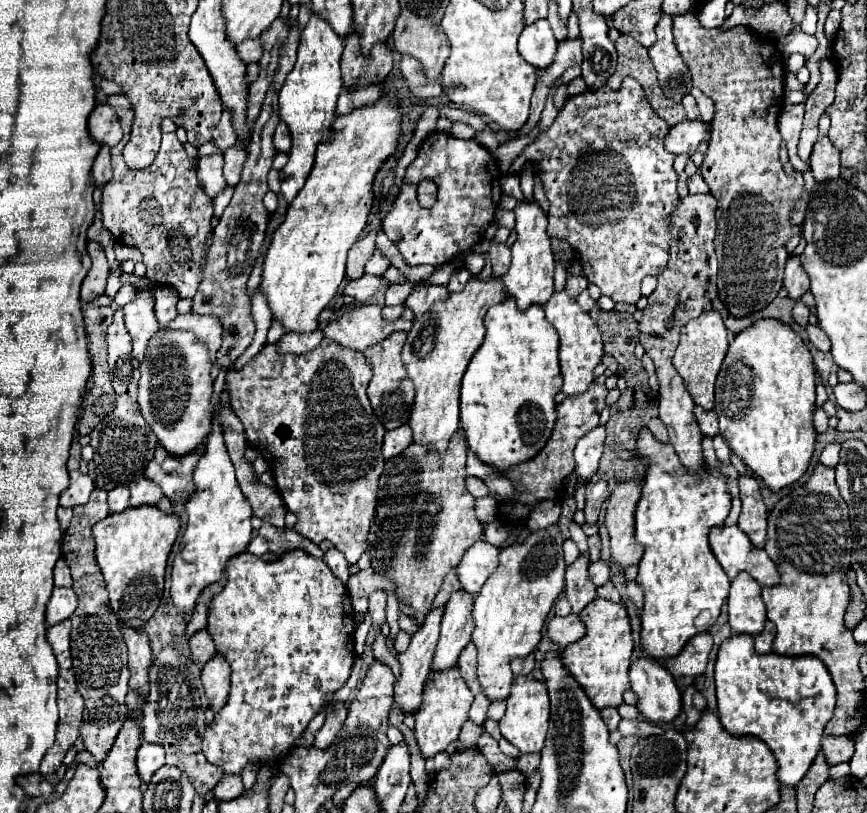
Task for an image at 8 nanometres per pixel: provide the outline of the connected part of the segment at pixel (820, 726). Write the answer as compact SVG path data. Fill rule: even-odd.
M748 634L732 636L720 644L716 658L716 696L718 714L724 730L732 736L754 736L762 740L774 754L778 762L778 780L784 786L796 786L808 772L816 754L820 752L820 742L824 728L832 718L836 688L824 664L818 658L788 658L780 654L756 654L754 638Z

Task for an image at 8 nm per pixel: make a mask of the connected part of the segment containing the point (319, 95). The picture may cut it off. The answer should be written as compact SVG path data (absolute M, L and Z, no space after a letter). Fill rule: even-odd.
M312 14L310 22L302 30L296 66L288 74L284 86L280 88L280 120L288 124L292 134L292 150L288 154L290 160L280 172L282 196L288 202L292 202L292 198L296 198L296 194L302 190L312 170L316 146L332 136L332 122L336 118L334 116L336 98L342 90L342 80L340 80L342 48L344 48L344 40L336 36L332 26L318 14Z

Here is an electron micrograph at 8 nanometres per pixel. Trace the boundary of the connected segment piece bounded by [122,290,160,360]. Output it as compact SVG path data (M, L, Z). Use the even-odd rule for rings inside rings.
M140 290L132 302L128 302L124 308L124 322L126 322L126 330L132 336L134 348L132 348L132 356L138 360L144 360L146 354L146 344L148 340L160 330L156 316L154 316L154 298L152 292L148 290Z

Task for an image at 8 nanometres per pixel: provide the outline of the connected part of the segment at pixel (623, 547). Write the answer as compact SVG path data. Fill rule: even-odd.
M628 481L618 484L608 500L606 528L610 532L612 560L622 568L638 564L644 548L634 538L634 512L640 500L640 484Z

